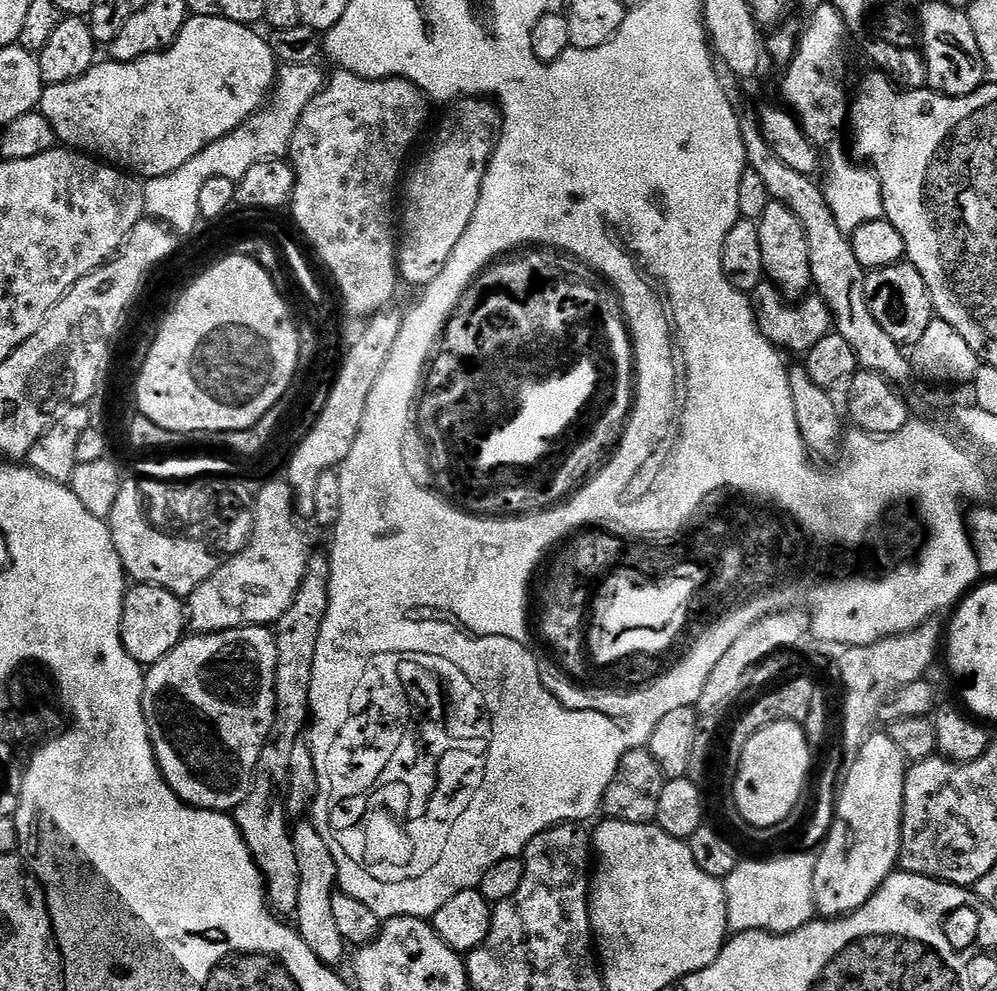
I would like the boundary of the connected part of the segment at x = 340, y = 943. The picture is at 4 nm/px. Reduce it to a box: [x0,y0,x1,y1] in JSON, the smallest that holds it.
[292,819,346,966]

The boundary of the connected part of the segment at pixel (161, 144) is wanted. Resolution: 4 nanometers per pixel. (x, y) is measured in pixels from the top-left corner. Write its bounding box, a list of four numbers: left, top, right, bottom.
[38,15,278,178]

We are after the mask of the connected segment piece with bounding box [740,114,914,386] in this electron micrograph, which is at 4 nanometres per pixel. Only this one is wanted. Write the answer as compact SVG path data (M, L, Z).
M755 115L740 116L742 142L746 146L748 167L759 174L766 190L770 190L773 201L787 205L792 213L804 224L807 232L807 242L810 246L810 270L815 291L828 303L832 311L832 323L835 331L854 350L861 369L877 372L887 377L893 385L901 386L914 376L913 361L909 353L878 322L878 318L870 310L866 298L864 277L866 270L854 258L854 250L849 233L839 228L835 216L824 197L824 189L813 177L798 174L798 170L786 166L778 154L774 154L774 146L766 142L760 129L760 121Z

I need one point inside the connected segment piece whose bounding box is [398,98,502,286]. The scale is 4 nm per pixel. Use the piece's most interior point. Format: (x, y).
(441, 194)

